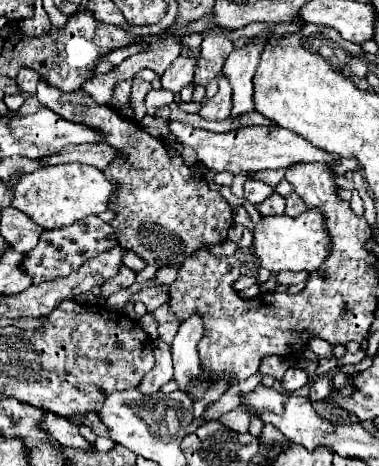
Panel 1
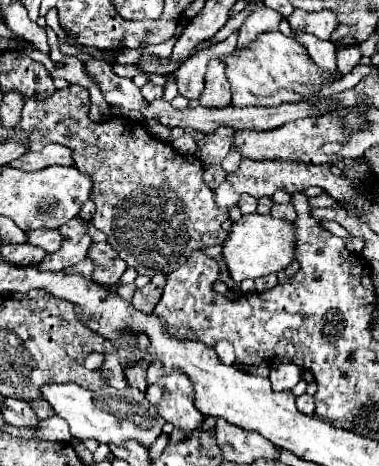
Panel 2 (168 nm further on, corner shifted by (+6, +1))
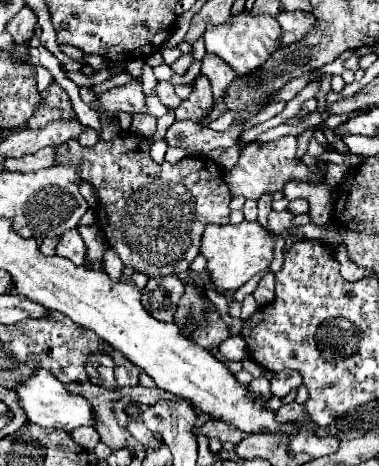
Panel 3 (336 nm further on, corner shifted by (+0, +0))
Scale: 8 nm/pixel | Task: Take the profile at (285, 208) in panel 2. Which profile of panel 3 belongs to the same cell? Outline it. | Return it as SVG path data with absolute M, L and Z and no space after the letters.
M272 211L270 215L268 215L268 231L270 233L274 233L274 235L282 235L284 231L288 231L292 225L290 225L290 221L292 221L292 213L290 211L280 211L280 213L276 213L276 211Z

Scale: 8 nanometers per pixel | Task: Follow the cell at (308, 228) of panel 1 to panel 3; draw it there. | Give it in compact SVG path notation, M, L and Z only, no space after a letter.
M242 221L240 225L208 225L202 235L200 255L206 257L206 271L218 291L236 291L250 277L270 267L274 257L274 235L262 229L256 221Z

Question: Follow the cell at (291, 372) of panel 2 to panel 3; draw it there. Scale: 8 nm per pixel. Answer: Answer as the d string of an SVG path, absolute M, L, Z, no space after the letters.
M284 369L280 373L276 373L272 377L272 393L276 397L284 397L288 395L290 391L298 389L302 385L302 379L300 379L300 373L292 371L292 369Z

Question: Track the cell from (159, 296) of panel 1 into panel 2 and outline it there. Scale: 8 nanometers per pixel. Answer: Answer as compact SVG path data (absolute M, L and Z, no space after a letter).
M156 274L144 288L138 288L134 298L132 298L132 306L140 312L150 314L154 310L154 306L158 304L164 287L166 285L166 276L164 274Z

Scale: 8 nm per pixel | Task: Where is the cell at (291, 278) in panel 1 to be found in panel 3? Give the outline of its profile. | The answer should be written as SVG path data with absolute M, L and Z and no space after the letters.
M266 273L260 279L260 283L258 283L258 287L252 295L254 295L258 307L264 307L264 305L272 303L274 301L274 273Z

